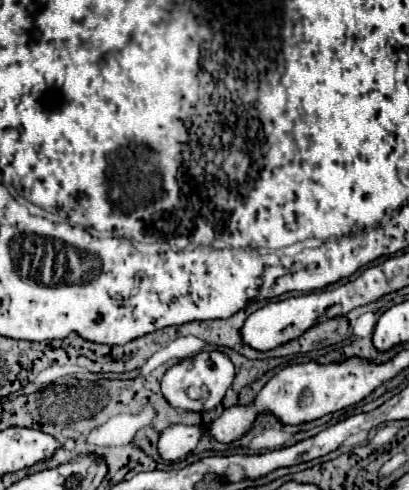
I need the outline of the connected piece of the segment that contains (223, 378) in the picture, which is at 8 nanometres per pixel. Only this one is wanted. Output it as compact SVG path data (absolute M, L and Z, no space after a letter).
M200 352L194 358L186 358L178 364L174 364L162 378L162 394L168 400L172 408L180 408L186 412L204 412L204 410L214 410L226 390L232 386L234 380L234 364L230 362L228 356L222 352Z

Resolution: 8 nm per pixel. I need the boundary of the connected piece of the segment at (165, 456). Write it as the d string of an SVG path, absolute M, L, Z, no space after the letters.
M168 426L160 432L158 454L164 462L174 462L192 454L200 440L202 440L200 426Z

